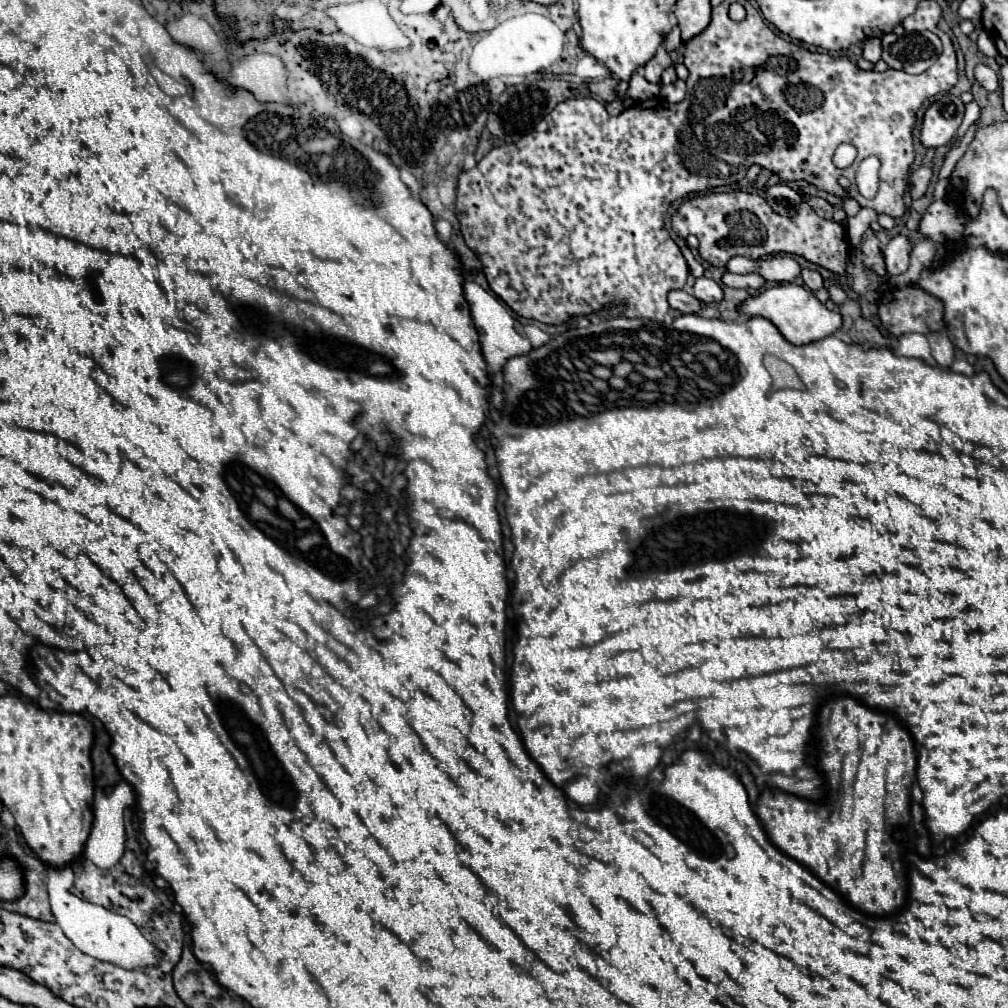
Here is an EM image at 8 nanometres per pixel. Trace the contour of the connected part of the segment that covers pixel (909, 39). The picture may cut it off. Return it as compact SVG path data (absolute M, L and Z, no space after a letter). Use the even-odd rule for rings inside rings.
M930 31L920 33L888 33L882 37L882 61L892 69L902 69L906 73L922 73L942 53L940 39Z

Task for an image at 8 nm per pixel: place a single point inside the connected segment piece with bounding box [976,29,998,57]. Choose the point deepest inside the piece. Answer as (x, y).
(985, 44)

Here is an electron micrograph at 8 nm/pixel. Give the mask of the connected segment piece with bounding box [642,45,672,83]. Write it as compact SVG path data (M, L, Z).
M660 45L660 47L658 47L658 51L656 51L656 55L654 55L648 63L644 63L644 67L642 67L642 75L644 75L648 81L658 83L658 81L660 81L662 71L664 71L670 63L672 63L672 61L670 61L670 57L668 57L666 49Z

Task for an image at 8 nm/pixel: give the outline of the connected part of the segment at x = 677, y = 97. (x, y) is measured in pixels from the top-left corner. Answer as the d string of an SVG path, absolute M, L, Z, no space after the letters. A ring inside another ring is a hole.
M682 79L662 87L662 97L668 99L670 103L680 103L684 99L684 95L686 95L686 83Z

